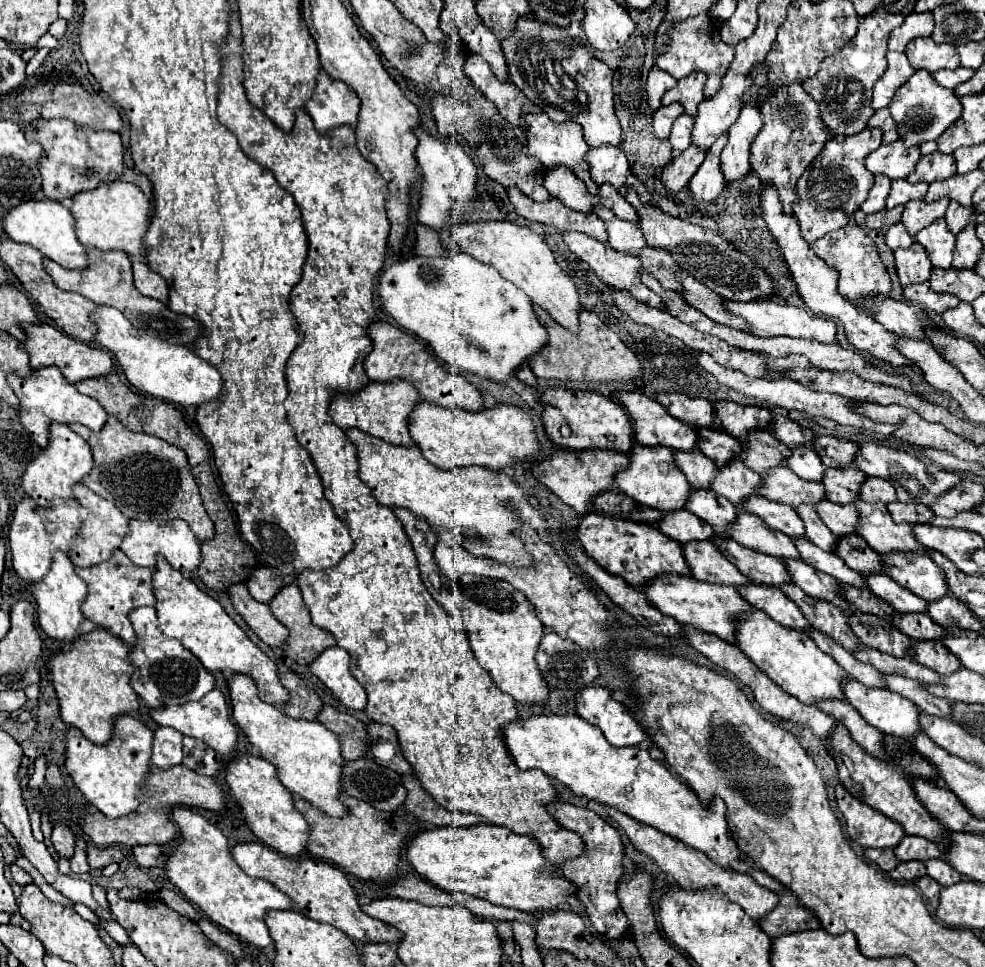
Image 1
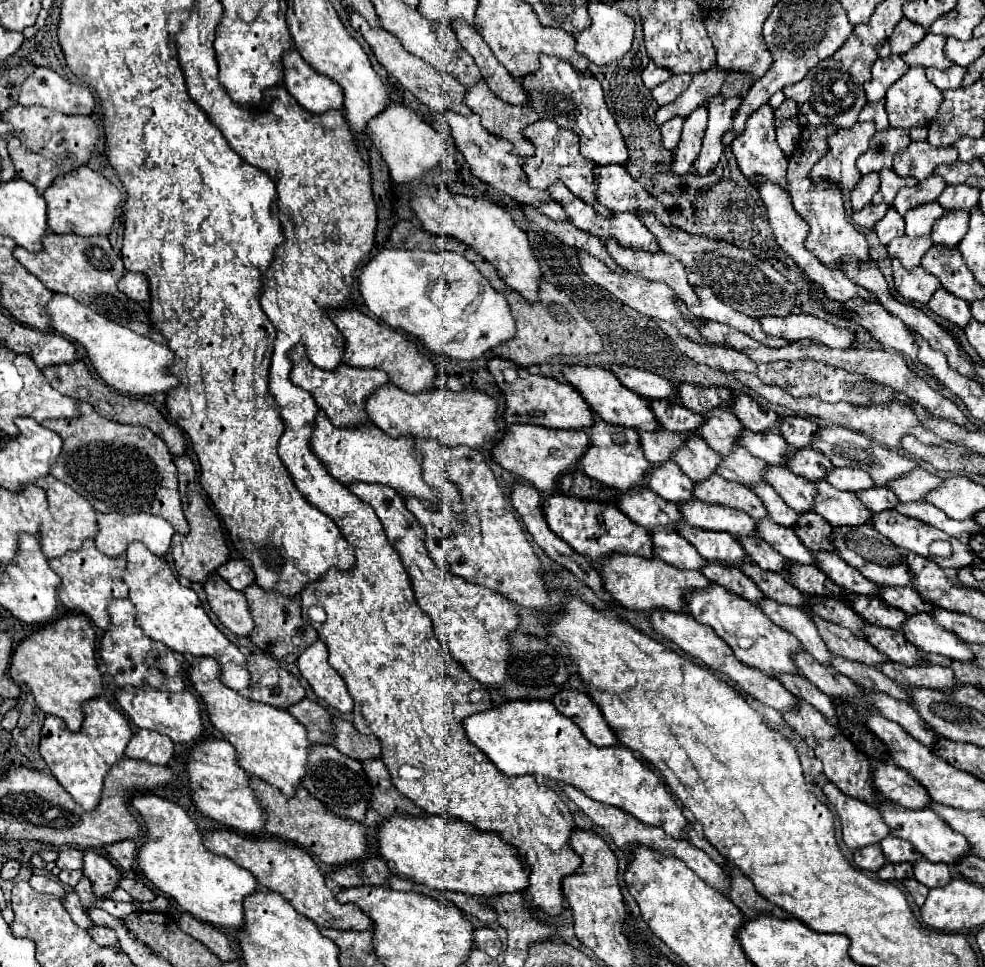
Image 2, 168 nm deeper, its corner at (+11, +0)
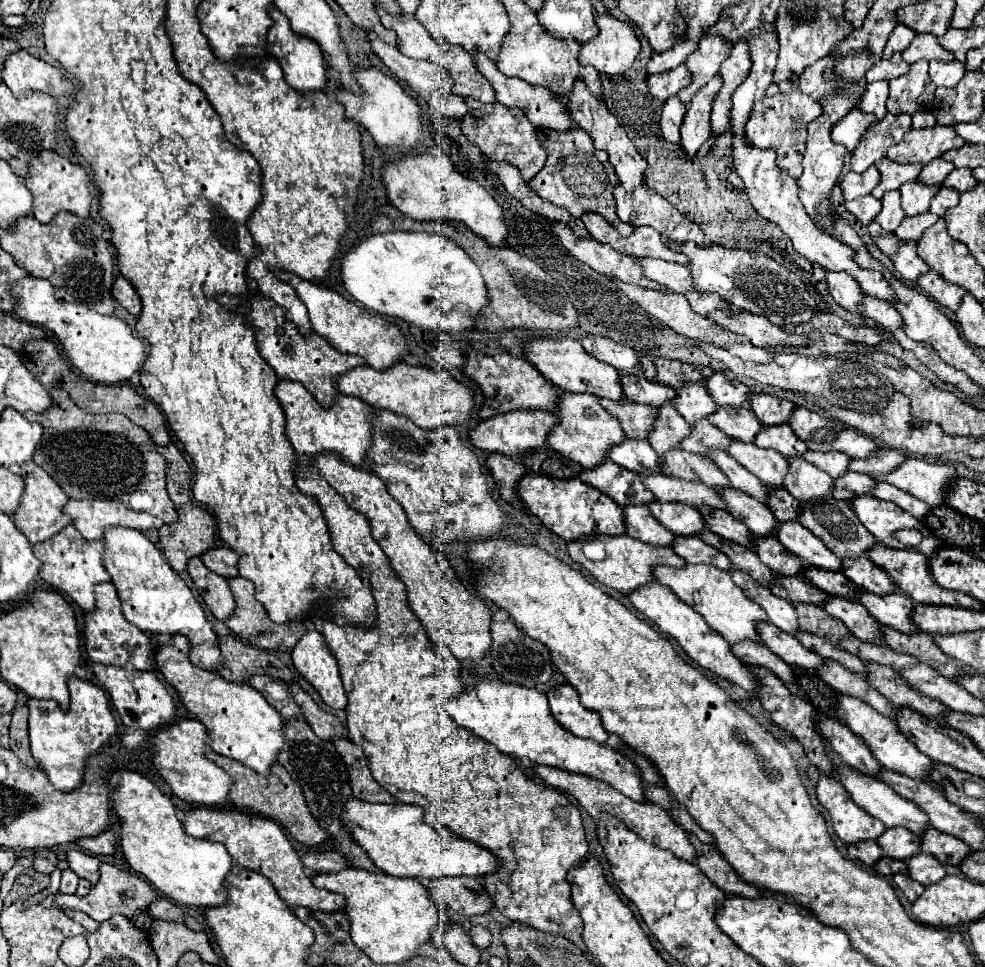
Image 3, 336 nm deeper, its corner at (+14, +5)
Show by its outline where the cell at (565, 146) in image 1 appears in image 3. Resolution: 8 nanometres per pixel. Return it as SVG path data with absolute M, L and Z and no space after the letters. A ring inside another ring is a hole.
M577 126L567 134L553 130L537 130L537 134L543 148L547 150L549 160L529 182L529 186L541 198L549 200L559 208L565 208L573 218L581 218L583 214L595 212L601 214L609 224L613 224L621 236L631 236L635 228L617 220L617 212L613 204L613 188L619 186L619 180L613 166L609 164L607 152L597 152L597 148L593 148L593 140Z

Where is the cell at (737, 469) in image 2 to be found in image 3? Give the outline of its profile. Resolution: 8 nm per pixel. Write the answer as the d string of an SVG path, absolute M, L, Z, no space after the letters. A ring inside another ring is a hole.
M699 420L697 424L691 426L691 434L685 436L681 440L681 448L687 452L697 452L701 456L705 456L705 452L709 448L719 448L725 450L725 446L729 444L729 436L725 436L719 428L715 428L711 422L707 420Z

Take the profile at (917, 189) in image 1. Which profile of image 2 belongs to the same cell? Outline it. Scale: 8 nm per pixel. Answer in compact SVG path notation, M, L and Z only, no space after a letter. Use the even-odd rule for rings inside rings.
M884 169L884 171L880 171L880 189L878 189L878 193L874 195L872 203L888 203L888 205L892 205L896 193L898 193L902 187L910 187L910 185L916 185L916 183L918 183L918 181L912 179L912 177L906 177L906 179L904 179L904 177L898 177L894 171Z

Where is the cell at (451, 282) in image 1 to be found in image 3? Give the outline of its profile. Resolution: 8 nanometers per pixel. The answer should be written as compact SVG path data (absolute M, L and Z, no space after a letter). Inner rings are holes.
M383 232L371 234L359 240L341 258L341 280L345 290L361 302L365 308L379 314L401 318L423 330L449 330L461 334L475 324L475 316L487 304L487 288L481 278L479 268L465 254L465 250L447 236L427 234L427 232Z

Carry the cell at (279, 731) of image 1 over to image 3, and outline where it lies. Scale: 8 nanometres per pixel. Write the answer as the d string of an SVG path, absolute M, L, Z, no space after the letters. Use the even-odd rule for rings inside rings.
M171 636L171 640L155 652L161 674L179 692L183 706L207 728L207 742L213 752L235 758L267 776L283 746L283 716L249 684L233 684L213 670L195 668L189 662L187 652L189 642L185 636Z

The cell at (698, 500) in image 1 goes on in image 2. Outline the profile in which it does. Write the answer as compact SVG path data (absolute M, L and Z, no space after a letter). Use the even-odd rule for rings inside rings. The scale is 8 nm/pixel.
M664 463L660 467L652 465L652 473L648 473L648 489L676 505L696 499L694 483L680 471L676 463Z

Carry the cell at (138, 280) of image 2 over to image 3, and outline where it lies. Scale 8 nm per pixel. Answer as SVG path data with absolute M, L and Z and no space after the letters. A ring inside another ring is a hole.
M119 276L113 284L113 290L111 290L115 302L119 302L119 306L123 306L131 316L139 316L141 314L141 300L135 292L135 288L131 286L131 282L123 276Z

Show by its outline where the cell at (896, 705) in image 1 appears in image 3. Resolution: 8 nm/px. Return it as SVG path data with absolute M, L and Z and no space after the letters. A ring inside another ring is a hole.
M769 622L757 624L757 632L761 642L777 654L781 660L785 660L791 666L801 666L801 668L817 668L823 658L805 648L795 636L789 636L787 632L781 632L779 628L773 628Z

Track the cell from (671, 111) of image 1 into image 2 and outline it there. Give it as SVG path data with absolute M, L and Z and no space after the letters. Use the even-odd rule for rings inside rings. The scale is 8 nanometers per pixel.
M718 65L710 71L694 75L690 87L676 101L672 101L668 105L662 105L656 111L656 117L654 117L656 125L660 127L664 121L668 121L676 115L688 117L696 107L700 107L706 99L710 99L714 93L718 93L722 83L724 83L724 71Z

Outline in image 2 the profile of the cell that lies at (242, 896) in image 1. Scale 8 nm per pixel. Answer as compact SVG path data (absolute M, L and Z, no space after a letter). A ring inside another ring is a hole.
M152 793L136 795L132 805L146 821L146 839L138 851L138 865L150 883L174 897L176 903L196 919L214 927L240 929L244 925L242 901L258 891L256 877L234 861L210 853L204 847L198 825L180 805Z

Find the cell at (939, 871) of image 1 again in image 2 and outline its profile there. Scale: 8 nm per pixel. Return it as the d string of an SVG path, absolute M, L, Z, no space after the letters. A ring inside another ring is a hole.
M922 859L922 861L914 863L914 877L922 885L926 885L928 889L942 887L942 885L950 883L950 879L952 879L948 865L944 865L944 863L930 863L928 859Z

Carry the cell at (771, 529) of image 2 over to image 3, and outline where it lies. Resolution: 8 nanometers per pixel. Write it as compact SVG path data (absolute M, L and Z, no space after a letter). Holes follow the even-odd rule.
M731 486L715 488L717 494L721 494L721 500L725 500L727 510L743 522L755 536L771 536L773 528L777 526L777 520L769 512L767 504L761 504L759 500L753 500L753 496L745 496L745 492L737 492Z

